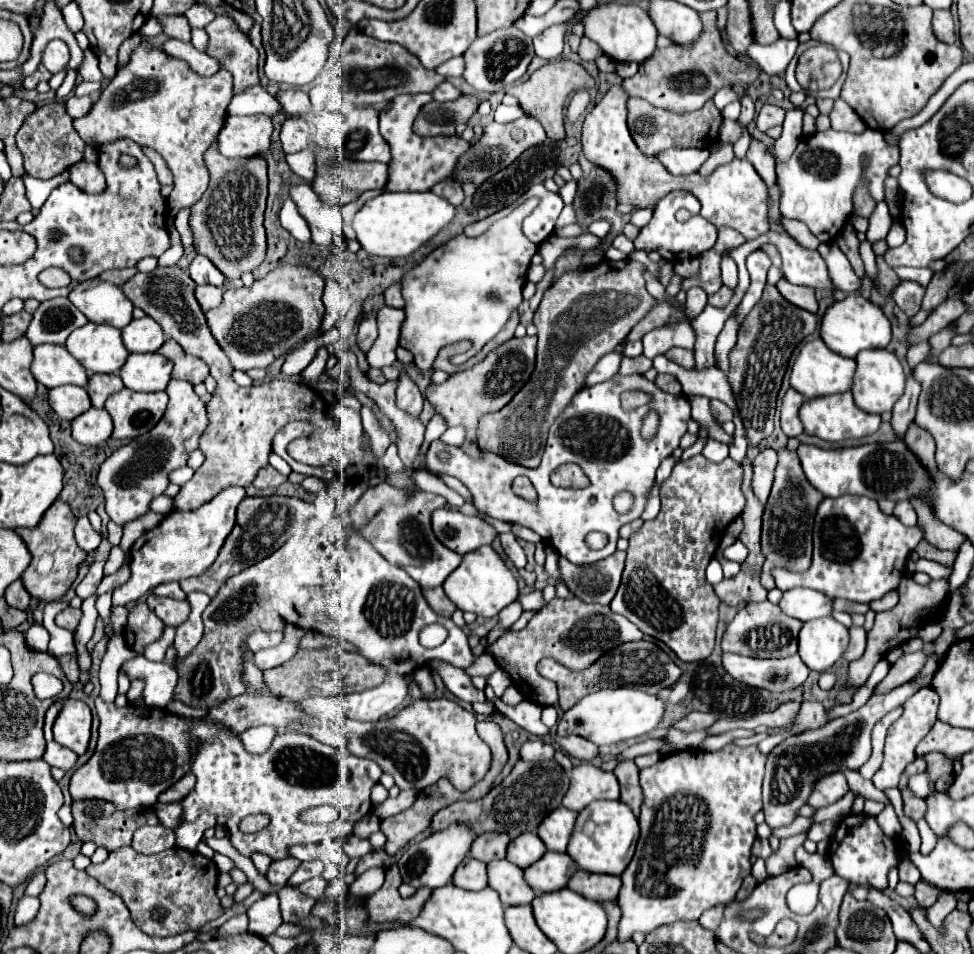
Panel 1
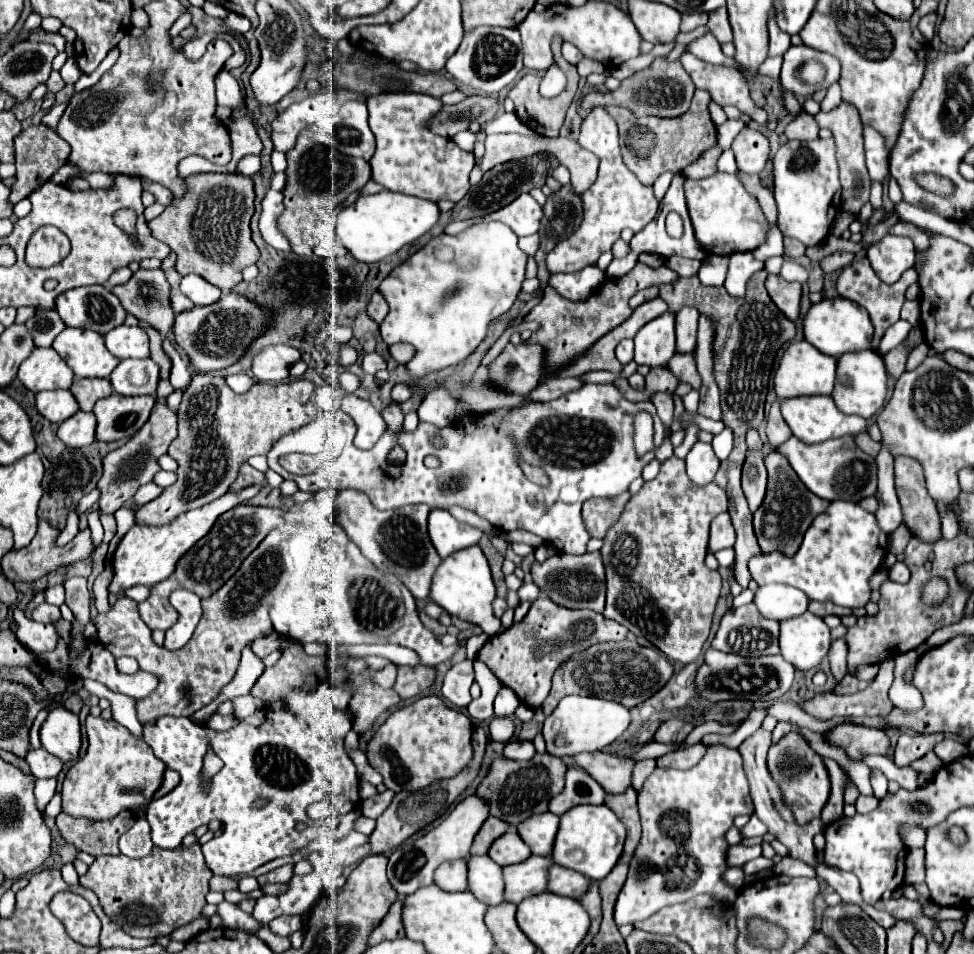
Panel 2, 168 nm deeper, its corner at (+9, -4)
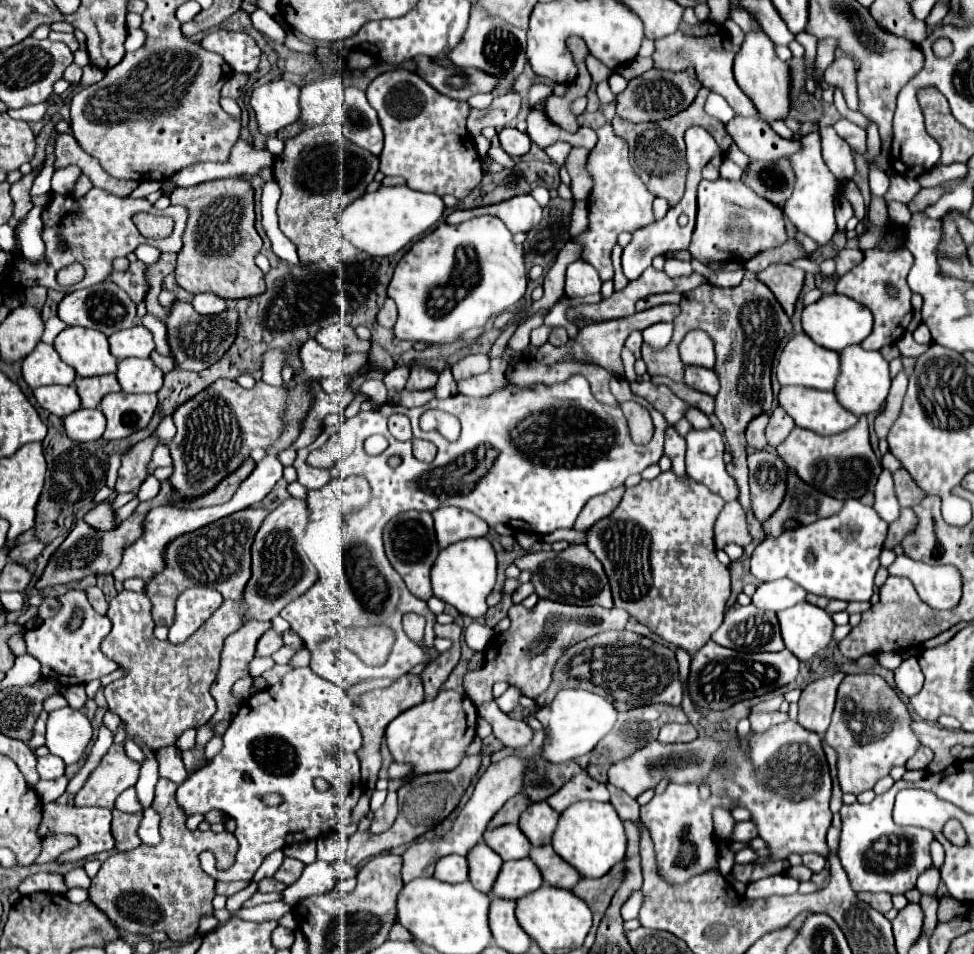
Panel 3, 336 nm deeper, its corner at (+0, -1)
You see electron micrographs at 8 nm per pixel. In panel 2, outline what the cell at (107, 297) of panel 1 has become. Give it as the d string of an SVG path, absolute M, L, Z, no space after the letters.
M81 286L57 296L55 310L67 326L107 334L125 320L125 308L105 286Z

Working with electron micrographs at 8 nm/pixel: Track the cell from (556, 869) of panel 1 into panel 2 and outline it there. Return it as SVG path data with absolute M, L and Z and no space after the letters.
M529 856L521 864L503 868L507 902L519 904L529 896L547 892L547 876L553 864L551 856Z

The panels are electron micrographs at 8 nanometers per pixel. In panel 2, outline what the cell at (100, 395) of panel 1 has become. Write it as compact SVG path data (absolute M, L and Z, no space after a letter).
M77 378L71 386L71 392L79 402L79 410L91 412L99 398L113 394L113 386L107 378Z

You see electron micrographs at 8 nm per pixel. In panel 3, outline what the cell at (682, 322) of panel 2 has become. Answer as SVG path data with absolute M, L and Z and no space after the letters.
M690 331L686 333L684 341L680 343L680 357L684 365L714 369L714 345L712 339L704 331Z

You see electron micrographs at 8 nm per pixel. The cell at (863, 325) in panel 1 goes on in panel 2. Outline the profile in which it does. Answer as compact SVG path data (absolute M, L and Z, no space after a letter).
M825 298L819 304L813 304L803 320L803 332L805 340L813 344L819 352L839 358L847 352L859 352L867 350L873 340L873 324L869 314L855 302L847 298Z

